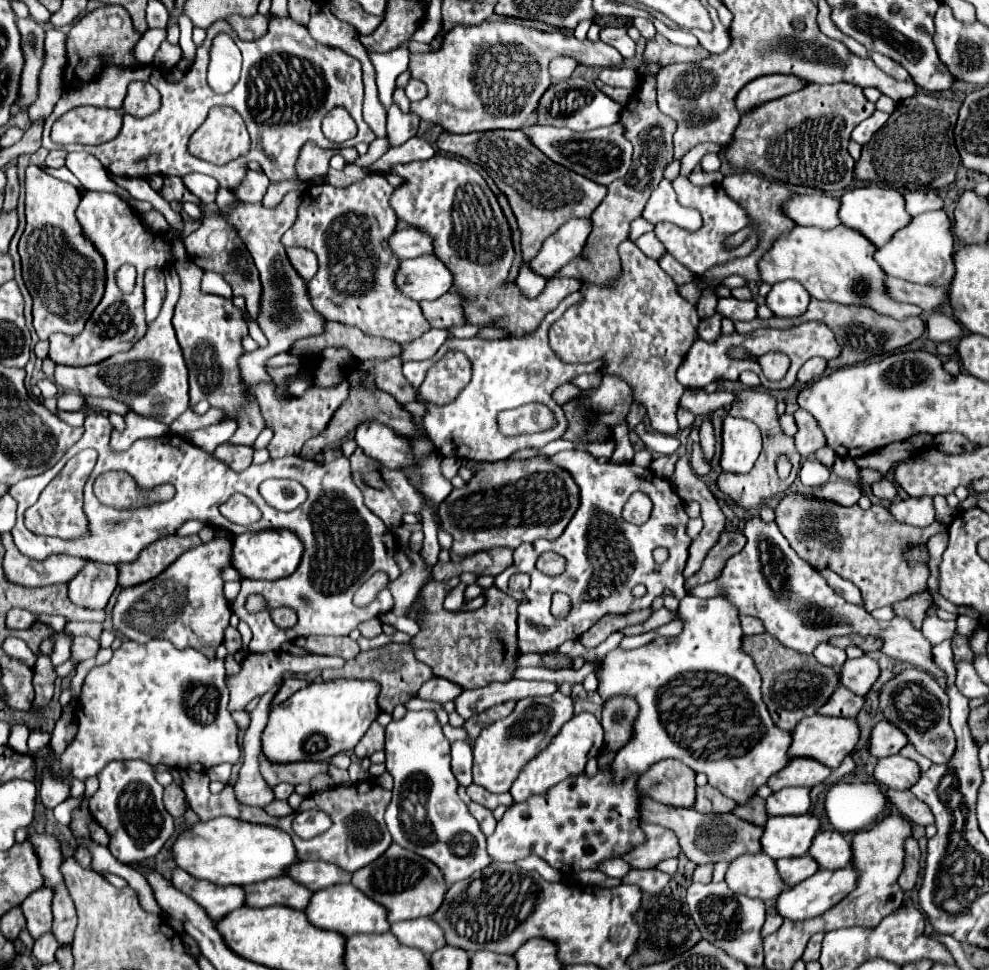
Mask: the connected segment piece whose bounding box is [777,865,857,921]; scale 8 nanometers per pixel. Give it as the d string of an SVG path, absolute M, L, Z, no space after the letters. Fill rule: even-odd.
M851 865L843 867L839 871L817 871L809 879L801 881L799 885L795 885L779 895L777 913L783 915L783 919L791 919L791 921L805 921L811 917L819 917L827 909L831 909L835 903L839 903L849 891L853 891L855 881L857 881L857 875Z

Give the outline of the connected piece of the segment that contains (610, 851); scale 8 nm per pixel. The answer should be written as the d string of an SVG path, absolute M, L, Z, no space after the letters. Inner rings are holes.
M597 771L593 779L571 777L555 785L545 797L531 797L527 803L513 803L497 829L487 837L487 853L493 861L517 861L527 855L545 859L561 873L595 869L599 861L619 857L645 841L639 829L639 791L635 777L621 785L611 783L611 771Z

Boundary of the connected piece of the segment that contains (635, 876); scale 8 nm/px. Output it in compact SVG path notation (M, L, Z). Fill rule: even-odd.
M631 869L621 881L629 885L637 885L647 893L657 893L667 885L669 875L661 873L659 869Z

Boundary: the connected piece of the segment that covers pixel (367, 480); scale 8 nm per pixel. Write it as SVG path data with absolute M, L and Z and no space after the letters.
M359 447L349 457L351 459L351 473L355 485L363 491L365 505L387 525L387 529L395 531L401 525L403 513L419 513L421 511L421 497L413 491L413 487L407 483L407 479L399 471L387 471L377 459L367 457Z

